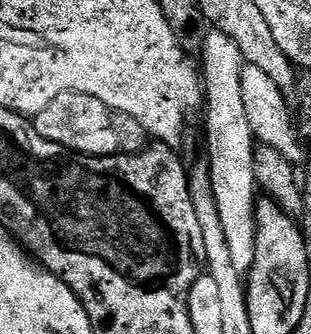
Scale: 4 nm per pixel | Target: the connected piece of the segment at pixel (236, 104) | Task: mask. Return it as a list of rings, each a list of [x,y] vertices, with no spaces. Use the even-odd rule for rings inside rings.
[[[218,30],[208,31],[201,53],[201,79],[207,112],[205,163],[211,171],[213,198],[217,202],[217,214],[221,214],[221,226],[225,229],[225,242],[229,245],[233,266],[238,272],[246,274],[253,266],[253,254],[257,254],[257,185],[253,174],[257,141],[253,126],[249,126],[241,95],[241,70],[244,63],[241,50],[233,38]]]

